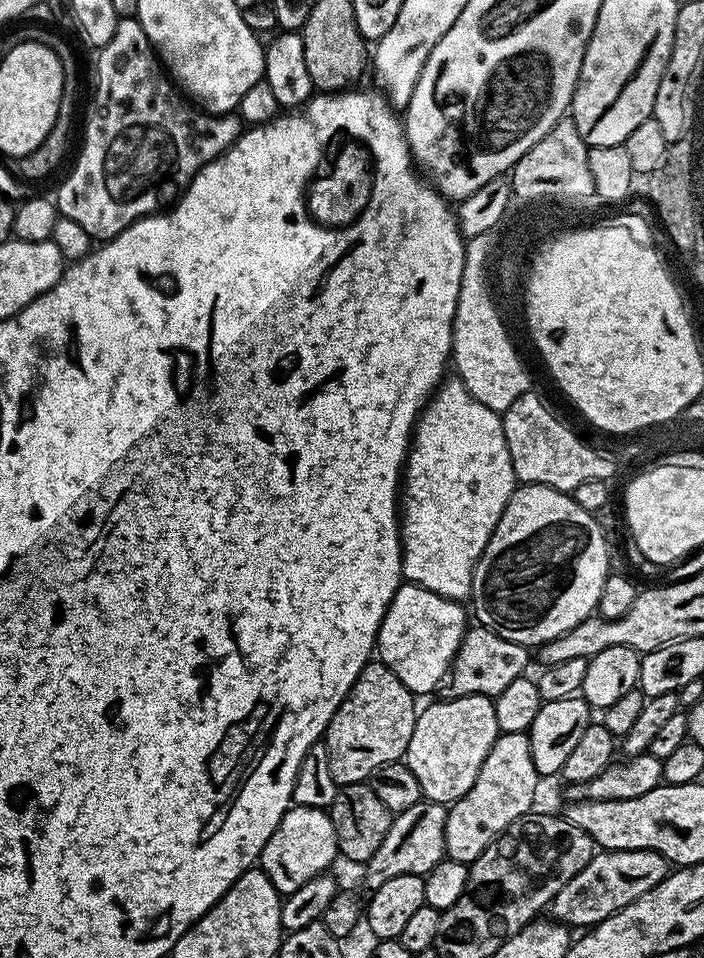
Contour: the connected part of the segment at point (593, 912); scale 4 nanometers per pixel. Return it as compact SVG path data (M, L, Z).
M626 850L625 852L597 851L596 855L558 894L550 905L551 919L569 929L588 930L622 910L630 902L642 898L654 886L670 875L668 859L654 850Z

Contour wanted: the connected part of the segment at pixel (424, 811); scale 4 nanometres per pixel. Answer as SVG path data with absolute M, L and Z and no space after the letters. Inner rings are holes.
M423 798L410 810L395 813L390 830L386 830L386 838L382 838L382 846L374 850L368 863L363 865L364 884L368 890L375 890L390 882L390 878L398 878L402 874L427 876L434 866L445 859L446 853L446 818L448 808L445 805Z

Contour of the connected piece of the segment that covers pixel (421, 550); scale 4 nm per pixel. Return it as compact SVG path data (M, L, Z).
M451 378L451 380L447 380L445 379L437 387L434 395L424 405L424 410L420 413L414 425L412 442L408 445L408 459L404 461L402 499L398 504L400 513L400 570L407 583L422 586L447 600L464 602L472 595L472 572L476 568L476 563L480 560L480 555L486 550L486 542L490 542L490 538L494 534L494 526L498 526L498 518L502 518L512 493L518 487L518 481L514 474L514 466L510 462L510 450L506 446L506 434L504 433L501 413L488 409L481 402L478 402L477 398L470 394L460 379Z

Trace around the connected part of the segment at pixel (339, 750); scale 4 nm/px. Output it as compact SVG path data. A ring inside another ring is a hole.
M369 662L330 718L322 737L334 782L338 786L362 784L370 774L374 774L374 770L378 770L378 766L386 766L395 760L403 761L410 746L410 734L414 734L417 715L417 697L402 686L398 674L382 663Z

